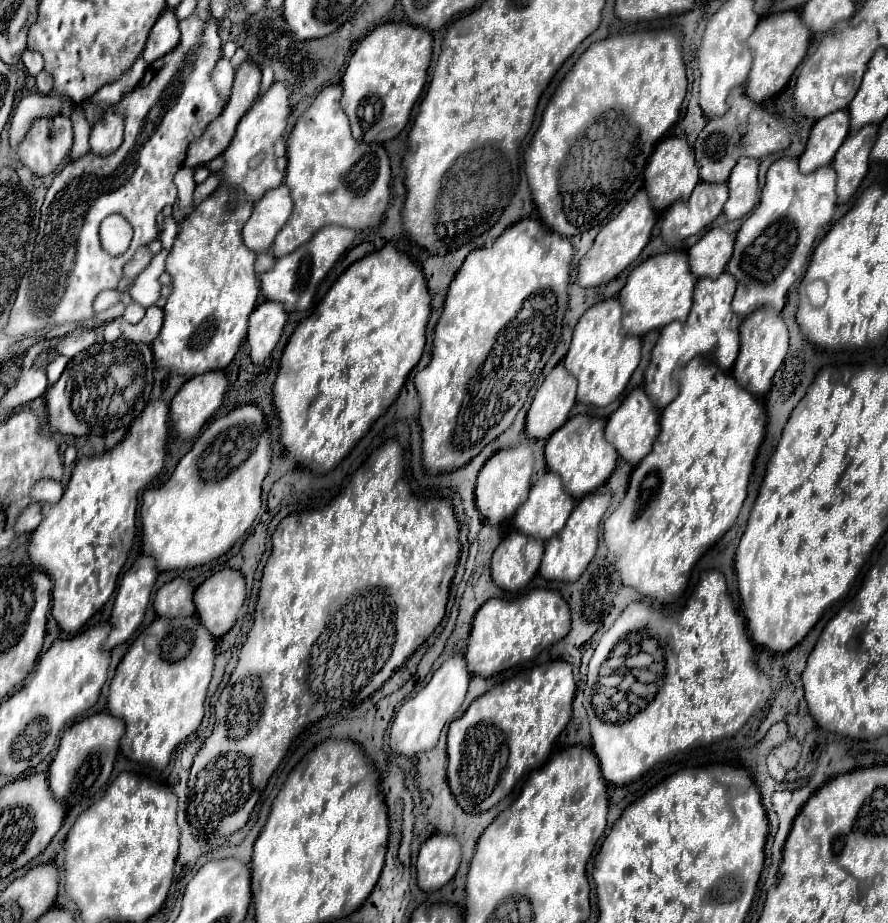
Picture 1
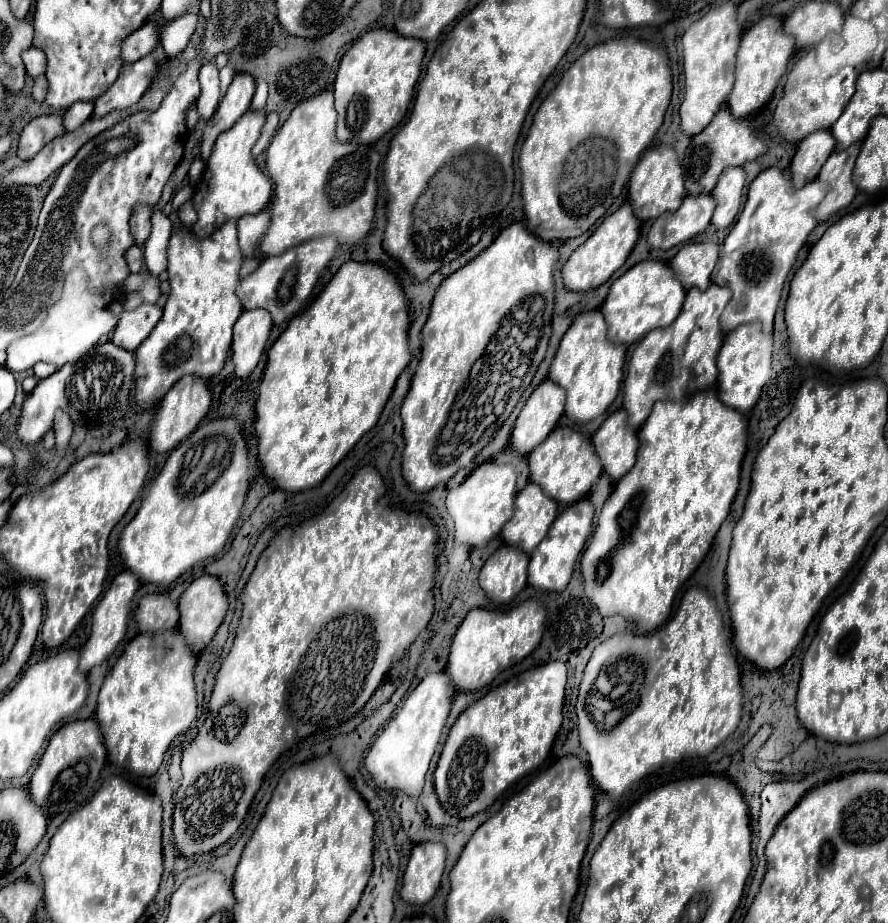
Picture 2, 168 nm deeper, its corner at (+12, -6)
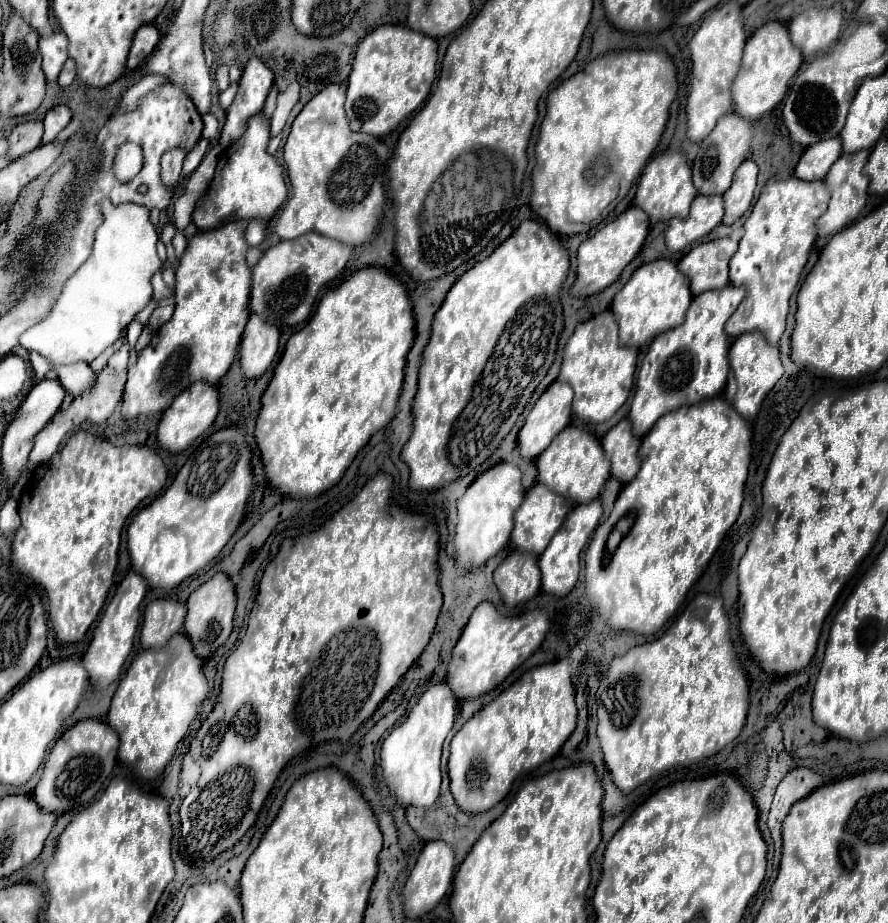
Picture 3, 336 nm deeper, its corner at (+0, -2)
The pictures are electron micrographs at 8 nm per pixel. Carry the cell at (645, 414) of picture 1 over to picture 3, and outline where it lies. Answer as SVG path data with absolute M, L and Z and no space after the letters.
M628 417L622 419L616 427L612 427L604 435L602 449L612 463L612 477L616 477L620 483L632 481L634 475L638 473L640 445L642 445L642 439L632 433L632 423Z

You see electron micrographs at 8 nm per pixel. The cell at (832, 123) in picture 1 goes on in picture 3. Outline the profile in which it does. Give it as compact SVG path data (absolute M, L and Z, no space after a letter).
M838 137L822 139L804 151L794 169L794 175L802 181L824 179L834 161L840 157L840 153L842 153L842 143Z

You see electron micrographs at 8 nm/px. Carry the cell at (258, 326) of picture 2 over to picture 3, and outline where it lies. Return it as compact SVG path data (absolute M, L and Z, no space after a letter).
M252 313L240 343L240 365L248 379L260 377L278 353L280 329L270 325L262 315Z

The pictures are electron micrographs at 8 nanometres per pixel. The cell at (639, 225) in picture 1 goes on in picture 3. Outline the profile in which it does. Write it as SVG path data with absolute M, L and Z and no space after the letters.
M632 205L622 215L618 215L612 223L608 223L602 231L598 231L594 237L586 239L578 247L578 269L576 269L578 277L572 287L572 293L588 297L588 295L600 293L602 289L612 285L618 279L618 275L622 273L622 269L638 255L638 251L648 235L648 227L650 227L648 215L640 207Z

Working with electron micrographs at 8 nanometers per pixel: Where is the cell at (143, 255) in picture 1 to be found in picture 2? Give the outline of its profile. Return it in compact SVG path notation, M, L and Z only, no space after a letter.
M138 203L138 207L134 209L134 215L130 219L132 225L132 235L136 237L136 245L144 245L148 235L150 235L150 217L152 217L154 209L146 207L146 203Z

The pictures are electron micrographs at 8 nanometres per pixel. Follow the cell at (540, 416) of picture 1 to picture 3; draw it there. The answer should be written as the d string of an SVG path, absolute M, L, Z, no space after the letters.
M554 381L542 393L518 433L518 449L522 457L536 459L552 443L552 439L566 429L572 415L570 403L572 387L568 383Z

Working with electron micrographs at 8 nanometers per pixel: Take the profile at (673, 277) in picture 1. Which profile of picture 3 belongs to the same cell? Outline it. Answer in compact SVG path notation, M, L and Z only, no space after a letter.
M656 259L634 271L630 281L616 293L612 311L620 329L620 343L626 347L648 345L656 335L666 329L674 329L684 321L684 315L692 303L690 279L678 271L670 259Z

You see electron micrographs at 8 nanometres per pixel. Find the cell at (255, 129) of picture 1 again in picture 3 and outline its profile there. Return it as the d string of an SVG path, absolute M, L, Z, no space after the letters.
M262 113L250 117L242 139L238 139L228 151L228 161L222 167L222 177L214 177L204 201L192 213L192 221L200 231L216 229L226 219L270 219L286 201L288 189L284 183L282 167L272 155L268 155L268 141L268 119Z

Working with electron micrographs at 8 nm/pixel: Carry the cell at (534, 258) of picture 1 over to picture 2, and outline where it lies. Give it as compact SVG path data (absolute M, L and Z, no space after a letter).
M512 223L512 225L502 229L502 233L494 239L494 243L488 249L484 249L476 259L472 259L468 265L458 269L450 277L446 277L442 281L442 285L438 287L438 291L434 295L434 301L432 301L428 321L422 327L422 359L418 363L418 369L414 373L410 391L406 393L402 409L400 409L400 415L402 415L402 421L404 421L404 443L406 443L404 453L402 453L402 475L404 475L404 479L406 479L406 483L410 485L412 491L424 493L424 491L434 489L438 483L446 483L450 477L454 477L454 473L458 469L466 467L476 457L476 453L482 451L492 441L494 433L510 417L512 409L516 407L518 399L522 397L522 393L530 385L540 361L546 355L546 347L548 347L548 339L550 339L550 319L552 319L552 309L554 309L554 277L552 277L552 271L554 271L556 261L558 261L558 247L554 243L538 239L522 223Z

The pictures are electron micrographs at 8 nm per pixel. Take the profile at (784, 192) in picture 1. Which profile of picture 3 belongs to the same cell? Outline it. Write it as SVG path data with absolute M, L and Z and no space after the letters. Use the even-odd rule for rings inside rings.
M772 177L764 185L750 217L744 223L744 237L740 239L738 251L730 259L730 281L732 281L732 285L738 287L738 283L740 283L740 285L748 287L746 289L748 291L748 299L746 299L748 309L744 313L740 313L740 307L738 307L738 311L734 311L734 315L730 317L730 323L726 323L726 333L730 337L738 337L738 335L748 333L748 331L760 331L766 335L766 339L770 343L778 345L780 335L786 329L790 295L794 293L794 289L798 285L802 269L808 261L808 253L810 253L812 243L816 239L816 219L818 219L818 215L822 215L822 211L826 211L828 199L830 199L830 191L828 191L824 181L806 183L806 181L800 181L796 177L788 177L788 179L774 179ZM772 263L778 263L778 271L774 271ZM774 273L776 273L776 279L774 279ZM772 283L778 283L778 287L770 289Z

